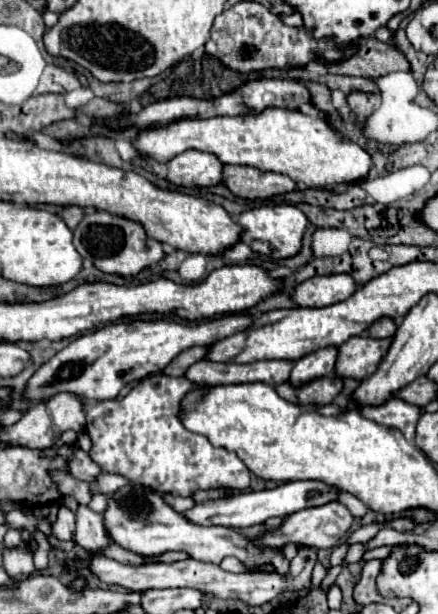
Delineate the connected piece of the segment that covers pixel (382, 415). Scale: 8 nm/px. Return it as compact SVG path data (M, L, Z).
M395 397L379 407L361 407L359 413L371 421L377 421L379 425L399 429L407 441L413 441L417 421L421 417L421 407Z

